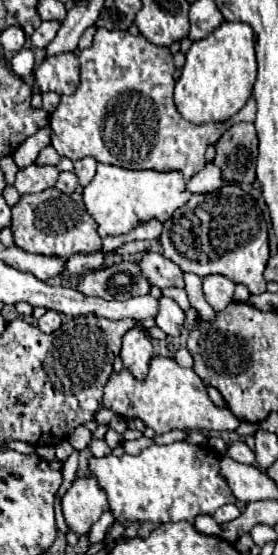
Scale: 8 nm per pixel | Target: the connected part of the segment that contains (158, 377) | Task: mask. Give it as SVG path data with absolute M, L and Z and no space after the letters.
M154 356L150 360L150 370L144 380L136 380L126 368L112 372L104 386L102 406L112 410L120 418L140 418L146 426L154 428L156 434L166 434L170 430L236 430L240 420L224 406L216 406L202 380L192 368L182 368L174 358Z

